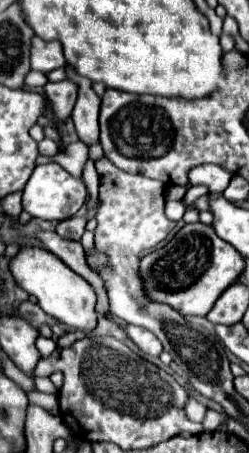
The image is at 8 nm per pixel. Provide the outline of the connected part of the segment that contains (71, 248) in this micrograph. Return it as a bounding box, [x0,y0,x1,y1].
[38,232,112,318]

